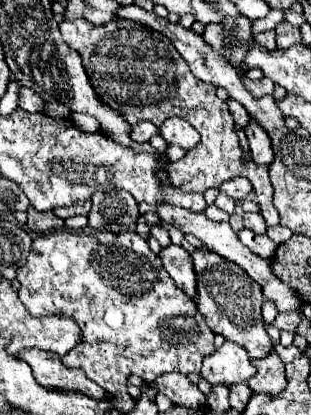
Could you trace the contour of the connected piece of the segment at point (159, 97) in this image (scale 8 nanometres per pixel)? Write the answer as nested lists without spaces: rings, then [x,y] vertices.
[[[64,17],[64,21],[60,23],[60,31],[62,31],[66,45],[80,53],[82,65],[84,65],[88,79],[90,79],[90,85],[94,87],[100,101],[104,105],[108,105],[110,109],[118,111],[130,125],[136,125],[136,121],[142,121],[142,119],[152,121],[154,125],[162,125],[164,119],[178,115],[182,119],[188,119],[190,125],[194,129],[198,129],[198,133],[202,135],[202,141],[198,143],[198,147],[186,151],[186,155],[180,161],[172,161],[168,165],[168,177],[170,177],[172,185],[180,185],[180,189],[188,189],[192,193],[204,193],[210,187],[218,189],[224,181],[228,181],[232,177],[246,177],[246,179],[250,179],[250,183],[254,187],[254,193],[256,193],[260,209],[262,209],[260,213],[266,219],[266,225],[268,227],[278,225],[280,219],[278,219],[278,213],[272,205],[274,189],[272,189],[272,183],[268,177],[268,165],[258,167],[258,165],[252,165],[252,161],[242,163],[242,159],[240,159],[242,147],[236,139],[234,123],[230,125],[230,111],[228,111],[226,103],[216,97],[216,85],[204,83],[198,77],[194,77],[188,63],[180,57],[176,47],[166,37],[162,37],[160,33],[156,33],[140,23],[124,21],[124,19],[114,19],[102,27],[96,27],[86,19],[72,19],[70,21]]]

